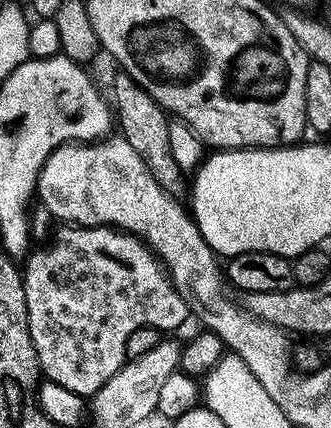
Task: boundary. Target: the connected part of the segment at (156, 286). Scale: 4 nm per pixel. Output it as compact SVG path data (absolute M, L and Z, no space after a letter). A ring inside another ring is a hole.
M59 226L55 232L55 244L47 244L44 248L39 248L26 257L22 265L23 285L25 286L25 306L27 307L27 321L29 322L29 338L33 338L33 350L37 350L39 359L40 373L48 381L63 386L66 390L71 390L84 398L94 396L121 366L127 363L129 357L126 352L126 340L138 328L153 327L157 331L166 332L166 330L175 330L181 327L188 314L191 311L190 305L184 299L179 289L172 283L170 276L166 273L160 259L139 239L138 236L131 235L110 226L100 226L98 228L81 228L78 226Z

